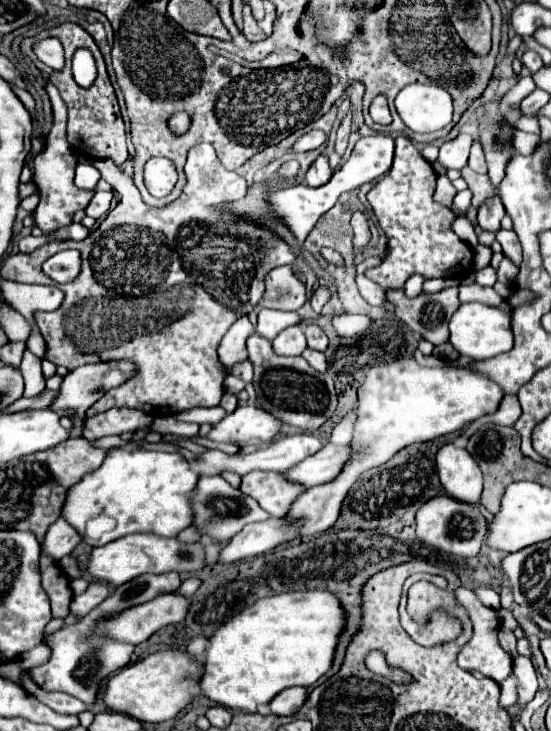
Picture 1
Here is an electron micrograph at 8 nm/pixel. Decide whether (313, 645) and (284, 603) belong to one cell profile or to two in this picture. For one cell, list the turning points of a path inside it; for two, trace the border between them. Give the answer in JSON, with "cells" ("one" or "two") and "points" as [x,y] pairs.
{"cells":"one","points":[[303,624]]}

